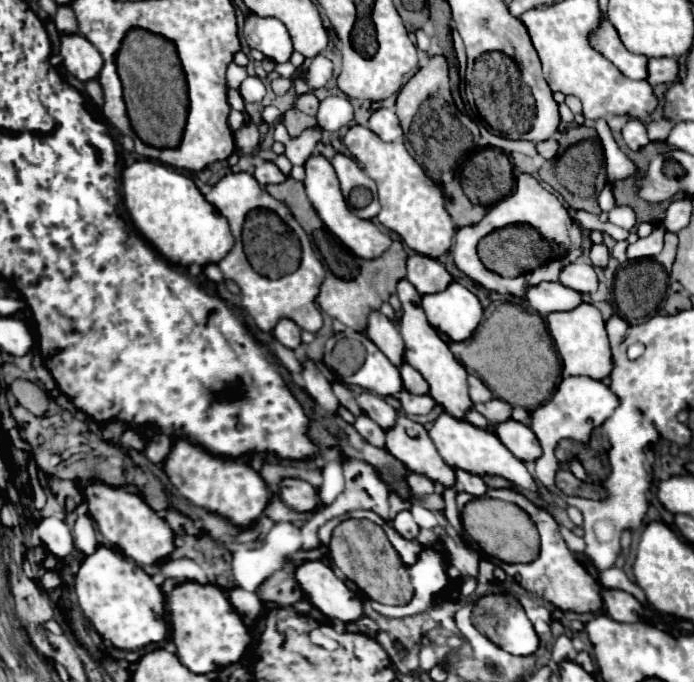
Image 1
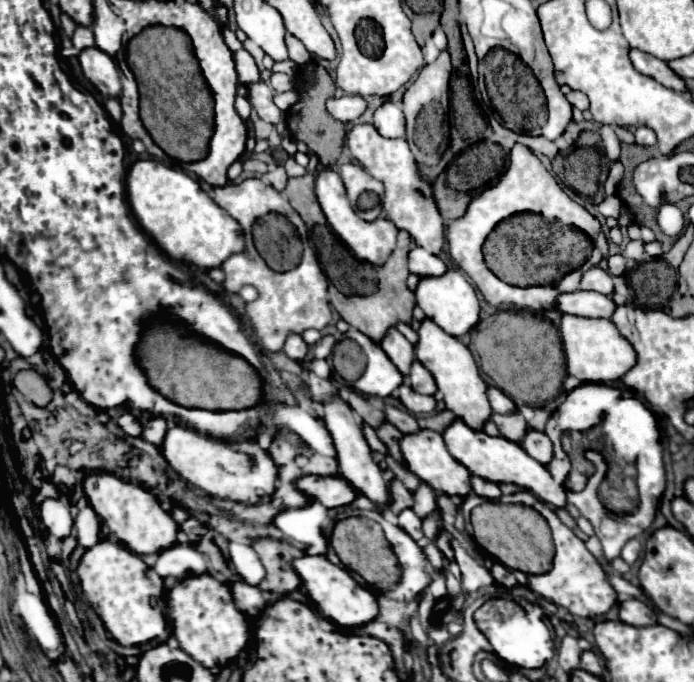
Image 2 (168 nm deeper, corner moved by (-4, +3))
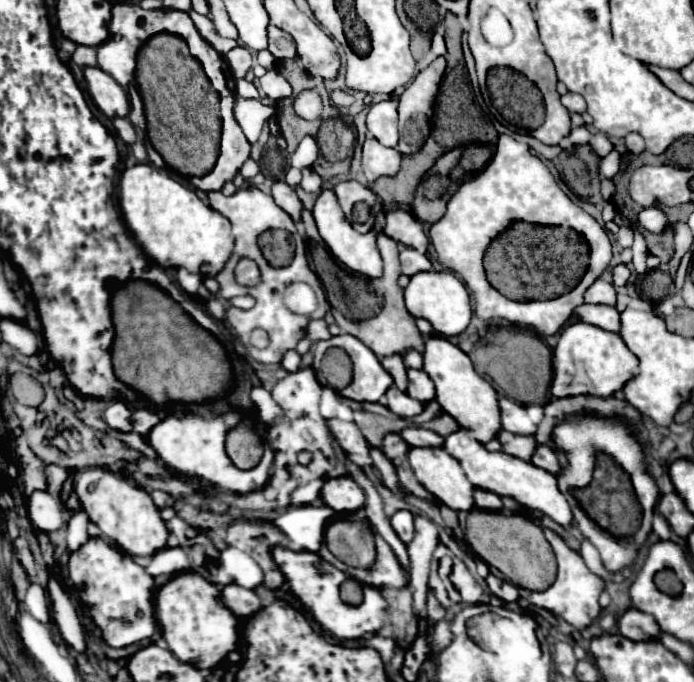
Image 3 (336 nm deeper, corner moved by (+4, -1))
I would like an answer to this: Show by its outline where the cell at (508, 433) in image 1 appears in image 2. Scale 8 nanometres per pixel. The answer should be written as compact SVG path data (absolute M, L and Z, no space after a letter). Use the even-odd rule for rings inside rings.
M528 430L520 442L520 446L540 464L548 464L552 460L552 442L544 432Z

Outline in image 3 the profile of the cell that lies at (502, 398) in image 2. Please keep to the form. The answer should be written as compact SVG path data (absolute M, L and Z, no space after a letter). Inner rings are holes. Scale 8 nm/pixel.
M500 396L500 410L502 410L502 428L520 436L534 436L537 425L543 418L543 406L520 405L502 396Z

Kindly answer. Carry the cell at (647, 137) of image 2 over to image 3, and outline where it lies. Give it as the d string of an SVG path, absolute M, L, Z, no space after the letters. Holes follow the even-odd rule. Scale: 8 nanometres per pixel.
M632 132L632 134L628 134L626 138L624 138L624 146L628 148L628 152L632 152L632 154L640 154L646 146L644 146L644 138L640 136L640 134L636 134L636 132Z

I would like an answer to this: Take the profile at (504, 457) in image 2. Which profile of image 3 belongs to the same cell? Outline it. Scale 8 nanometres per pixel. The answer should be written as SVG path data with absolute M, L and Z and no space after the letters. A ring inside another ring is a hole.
M460 428L458 432L454 432L446 438L444 450L462 464L468 480L476 488L490 490L498 496L510 496L516 502L520 502L524 508L540 510L542 514L550 516L556 524L560 524L564 528L572 526L572 522L574 522L572 510L570 510L564 494L558 490L558 482L556 482L554 474L550 474L542 468L536 468L532 462L524 462L520 458L514 458L506 452L488 452L484 448L484 444L480 444L480 442L472 440L470 436L466 436L464 428Z

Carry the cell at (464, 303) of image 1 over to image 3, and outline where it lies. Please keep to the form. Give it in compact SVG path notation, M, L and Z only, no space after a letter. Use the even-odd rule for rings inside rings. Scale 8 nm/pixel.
M418 272L410 278L410 284L404 290L406 308L414 318L426 318L434 330L446 338L458 336L466 330L472 318L470 296L462 280L458 280L452 272Z

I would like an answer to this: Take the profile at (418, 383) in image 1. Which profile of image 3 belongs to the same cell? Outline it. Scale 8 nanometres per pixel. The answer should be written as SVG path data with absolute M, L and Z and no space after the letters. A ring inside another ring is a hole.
M408 370L408 394L416 400L420 400L422 404L434 400L436 392L434 392L434 382L430 380L430 376L424 370Z

